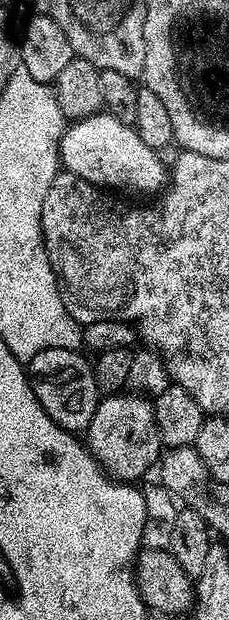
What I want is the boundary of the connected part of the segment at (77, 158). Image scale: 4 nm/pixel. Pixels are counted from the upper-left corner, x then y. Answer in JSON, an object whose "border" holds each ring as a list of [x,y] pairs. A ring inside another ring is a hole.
{"border":[[[111,111],[72,120],[59,141],[59,159],[66,172],[73,173],[107,191],[124,189],[127,193],[158,194],[168,184],[169,169],[160,154],[137,135],[134,124],[122,121]]]}

